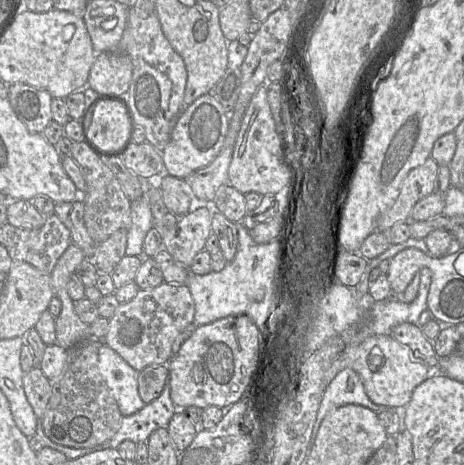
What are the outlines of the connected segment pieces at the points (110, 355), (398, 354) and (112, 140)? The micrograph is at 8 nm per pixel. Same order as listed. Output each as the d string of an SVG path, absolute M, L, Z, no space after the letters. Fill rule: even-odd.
M103 344L98 350L99 371L114 396L122 416L132 415L146 403L138 393L139 372L117 352Z
M391 334L370 335L359 343L348 345L325 372L325 388L337 373L347 368L359 375L365 392L373 403L388 408L406 407L414 389L431 377L433 371L432 368L416 362L409 349L396 341Z
M104 96L87 109L82 125L87 144L101 153L117 150L128 137L129 121L124 106Z

